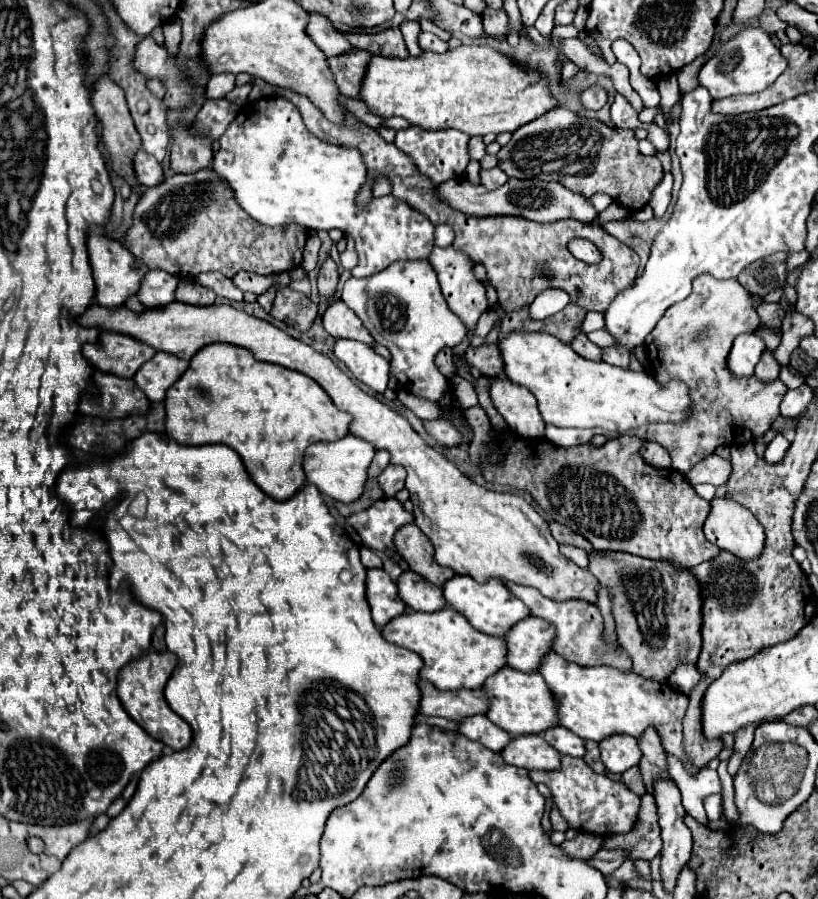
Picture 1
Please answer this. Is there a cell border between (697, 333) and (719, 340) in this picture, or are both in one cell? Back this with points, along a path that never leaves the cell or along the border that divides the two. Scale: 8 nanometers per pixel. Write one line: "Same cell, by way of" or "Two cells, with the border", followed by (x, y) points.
Same cell, by way of (706, 342)

